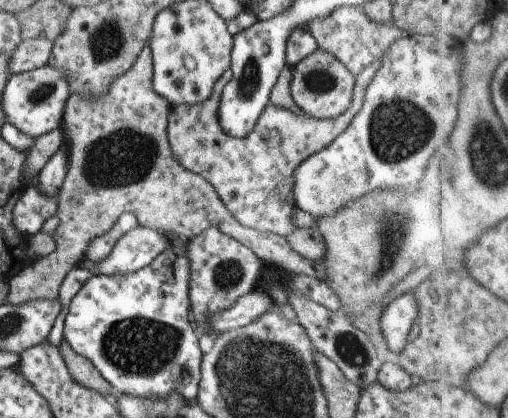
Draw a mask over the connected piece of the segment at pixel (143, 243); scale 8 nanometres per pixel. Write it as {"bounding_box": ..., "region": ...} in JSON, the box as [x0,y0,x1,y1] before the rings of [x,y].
{"bounding_box":[78,225,170,275],"region":[[[139,225],[121,237],[121,240],[114,245],[112,252],[106,259],[94,263],[94,261],[86,258],[78,265],[78,268],[88,269],[94,275],[124,275],[124,273],[134,273],[134,271],[150,265],[158,255],[166,253],[168,249],[170,249],[170,235],[166,235],[166,231],[158,231],[158,229],[150,229],[150,227]]]}

